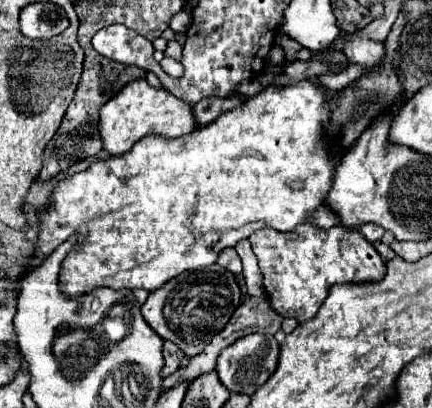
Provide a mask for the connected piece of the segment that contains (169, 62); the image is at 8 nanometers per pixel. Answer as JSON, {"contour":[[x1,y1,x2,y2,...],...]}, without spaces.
{"contour":[[166,57,166,59,160,61,160,65,162,65,162,69,164,69,170,77,182,77,182,73,184,73,184,67,182,67,182,63,180,63,178,59]]}

